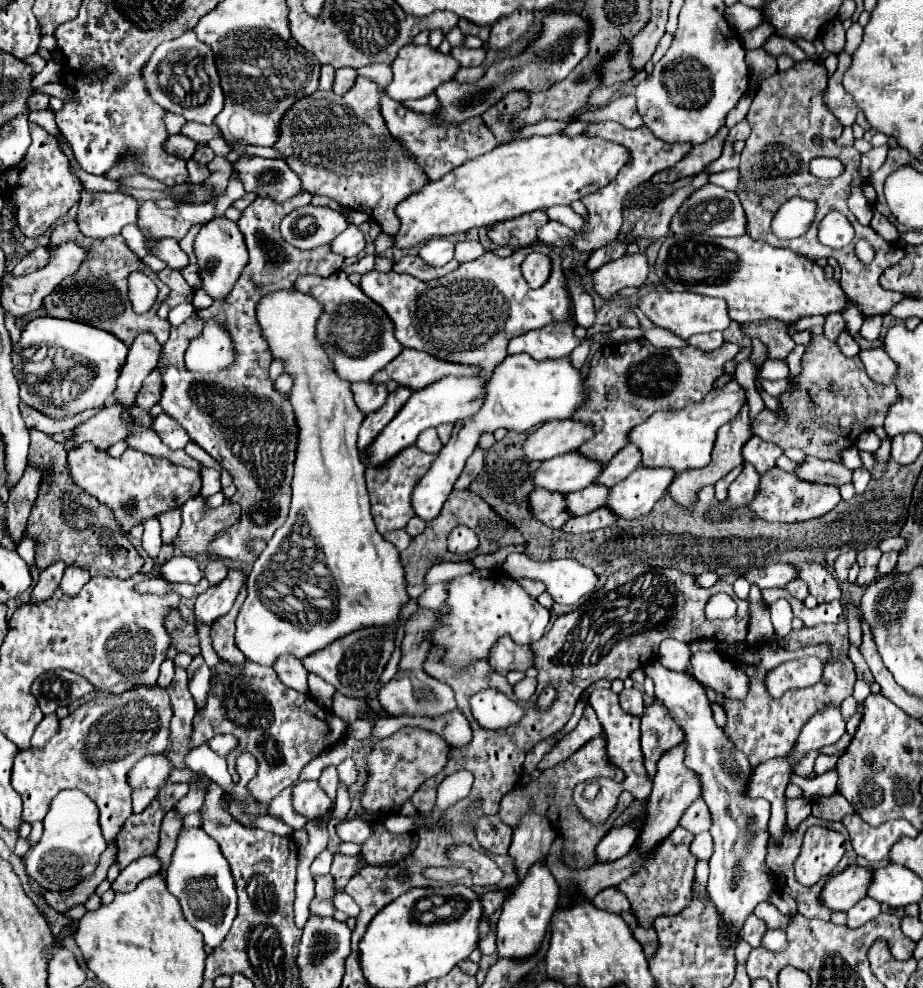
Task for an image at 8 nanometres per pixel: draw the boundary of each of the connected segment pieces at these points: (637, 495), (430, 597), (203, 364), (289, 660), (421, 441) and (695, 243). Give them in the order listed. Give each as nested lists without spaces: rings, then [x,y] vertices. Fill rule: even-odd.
[[[638,467],[622,483],[610,489],[608,507],[626,519],[646,515],[670,487],[676,473],[666,467]]]
[[[440,581],[440,583],[436,583],[436,585],[430,585],[430,587],[420,595],[418,603],[424,605],[424,607],[430,607],[430,609],[440,607],[440,605],[446,601],[446,595],[448,595],[446,589],[448,589],[448,587],[446,587],[446,581]]]
[[[208,321],[202,335],[192,339],[186,349],[186,367],[190,371],[216,373],[232,361],[232,343],[228,333],[214,321]]]
[[[282,655],[276,663],[274,669],[280,677],[280,681],[300,693],[308,693],[308,671],[304,671],[304,665],[300,659],[296,659],[294,655]]]
[[[428,429],[428,431],[422,431],[422,433],[418,435],[416,447],[418,447],[420,451],[424,451],[424,453],[438,453],[444,445],[442,445],[442,441],[438,439],[436,429]]]
[[[668,235],[660,247],[656,261],[656,275],[666,285],[668,291],[692,291],[700,295],[720,297],[728,303],[730,319],[738,323],[778,319],[786,325],[812,315],[828,315],[832,311],[842,313],[848,307],[848,297],[840,283],[832,277],[826,279],[824,269],[810,261],[808,257],[794,253],[790,249],[778,249],[764,241],[756,241],[750,235],[742,237],[708,237],[708,235]]]

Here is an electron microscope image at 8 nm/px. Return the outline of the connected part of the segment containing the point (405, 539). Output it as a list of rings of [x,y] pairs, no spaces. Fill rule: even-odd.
[[[406,529],[388,531],[388,533],[384,533],[384,537],[386,537],[388,541],[392,541],[392,543],[396,545],[396,549],[398,549],[398,551],[404,551],[404,549],[408,549],[408,545],[410,545],[410,541],[412,541],[412,537],[406,533]]]

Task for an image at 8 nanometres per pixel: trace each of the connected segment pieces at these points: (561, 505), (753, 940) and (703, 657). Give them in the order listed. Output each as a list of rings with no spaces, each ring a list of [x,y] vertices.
[[[548,489],[532,491],[530,503],[536,519],[540,519],[544,525],[552,529],[562,529],[564,523],[572,517],[568,515],[568,509],[566,509],[566,495],[558,491],[548,491]]]
[[[748,915],[748,919],[744,921],[744,929],[742,929],[742,939],[750,945],[750,947],[760,947],[762,945],[762,937],[768,931],[766,923],[762,919],[758,919],[756,915]]]
[[[696,651],[690,661],[690,671],[700,683],[726,699],[742,701],[748,695],[748,675],[716,651]]]

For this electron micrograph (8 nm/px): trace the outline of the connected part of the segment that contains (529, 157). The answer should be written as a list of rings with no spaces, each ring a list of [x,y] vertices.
[[[564,133],[534,135],[498,145],[490,153],[466,161],[440,181],[426,183],[420,191],[404,199],[396,207],[402,225],[394,237],[394,247],[410,249],[434,237],[448,237],[524,213],[546,211],[552,205],[570,205],[608,185],[630,159],[630,151],[620,147],[620,143],[588,137],[586,133],[576,137]]]

